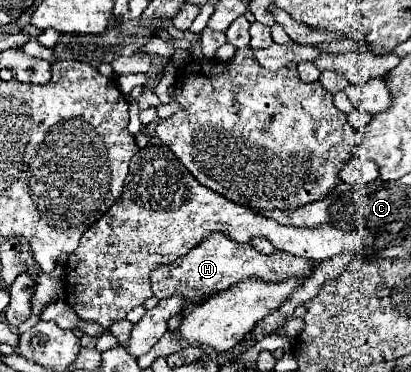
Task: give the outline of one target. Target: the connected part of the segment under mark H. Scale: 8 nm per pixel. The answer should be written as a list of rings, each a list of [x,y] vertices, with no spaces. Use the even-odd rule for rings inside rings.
[[[213,233],[209,239],[203,239],[197,247],[193,247],[187,255],[181,257],[181,263],[171,263],[165,267],[157,267],[151,275],[153,295],[161,299],[169,299],[173,295],[183,295],[183,299],[191,299],[191,303],[199,303],[207,295],[217,295],[221,291],[227,291],[235,283],[255,277],[265,283],[281,283],[291,277],[305,277],[311,275],[319,263],[313,263],[311,259],[301,259],[283,251],[275,251],[275,255],[261,255],[253,249],[251,243],[233,243],[227,235]]]

